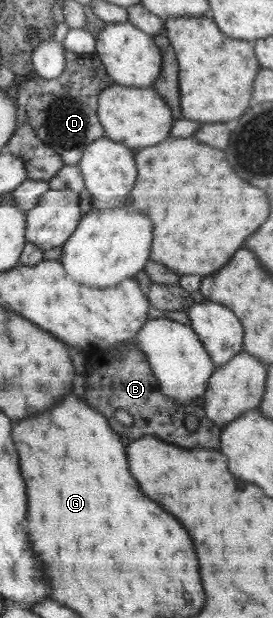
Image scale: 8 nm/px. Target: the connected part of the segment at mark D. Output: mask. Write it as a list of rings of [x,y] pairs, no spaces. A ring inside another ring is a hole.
[[[96,51],[90,53],[65,52],[65,70],[55,80],[32,75],[33,80],[17,88],[18,126],[29,124],[38,136],[60,157],[65,165],[76,165],[85,147],[104,136],[103,125],[97,116],[97,100],[101,90],[114,85]]]

